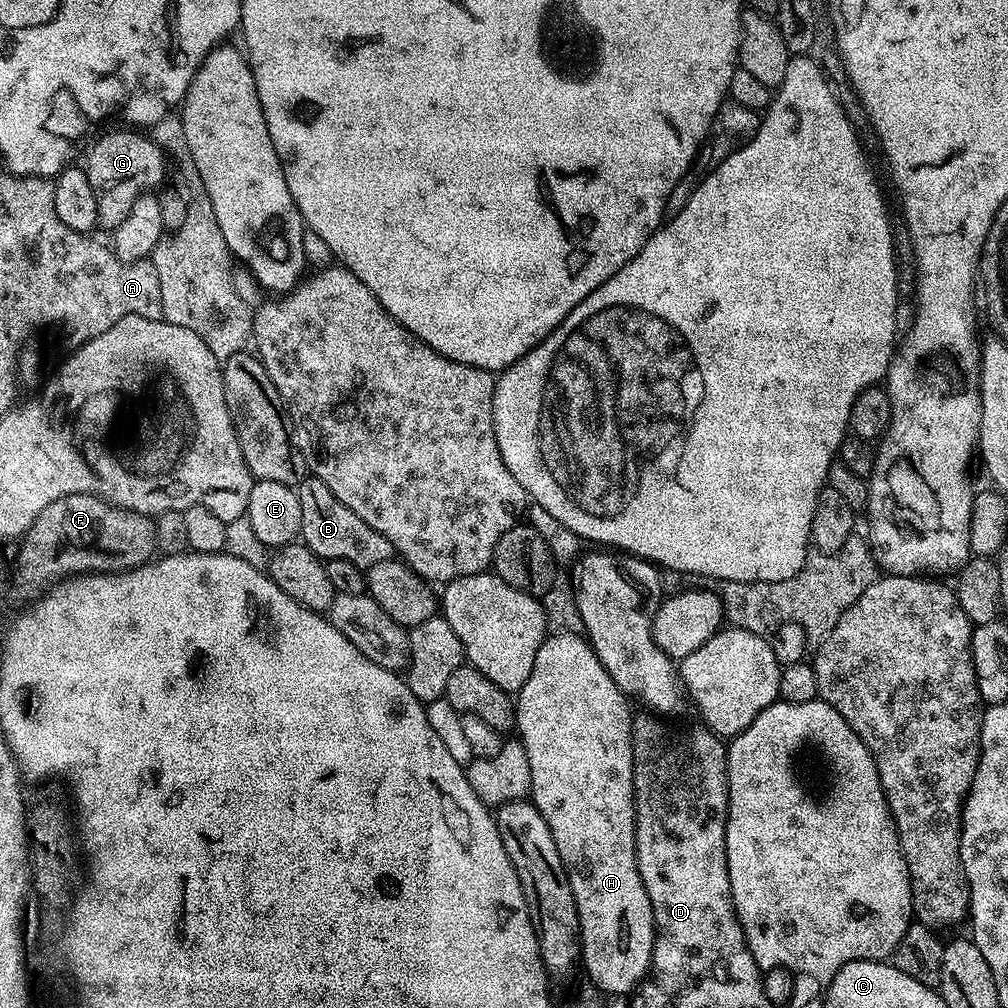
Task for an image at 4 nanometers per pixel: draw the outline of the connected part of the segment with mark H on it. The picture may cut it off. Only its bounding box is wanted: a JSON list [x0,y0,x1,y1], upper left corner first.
[515,632,654,994]

